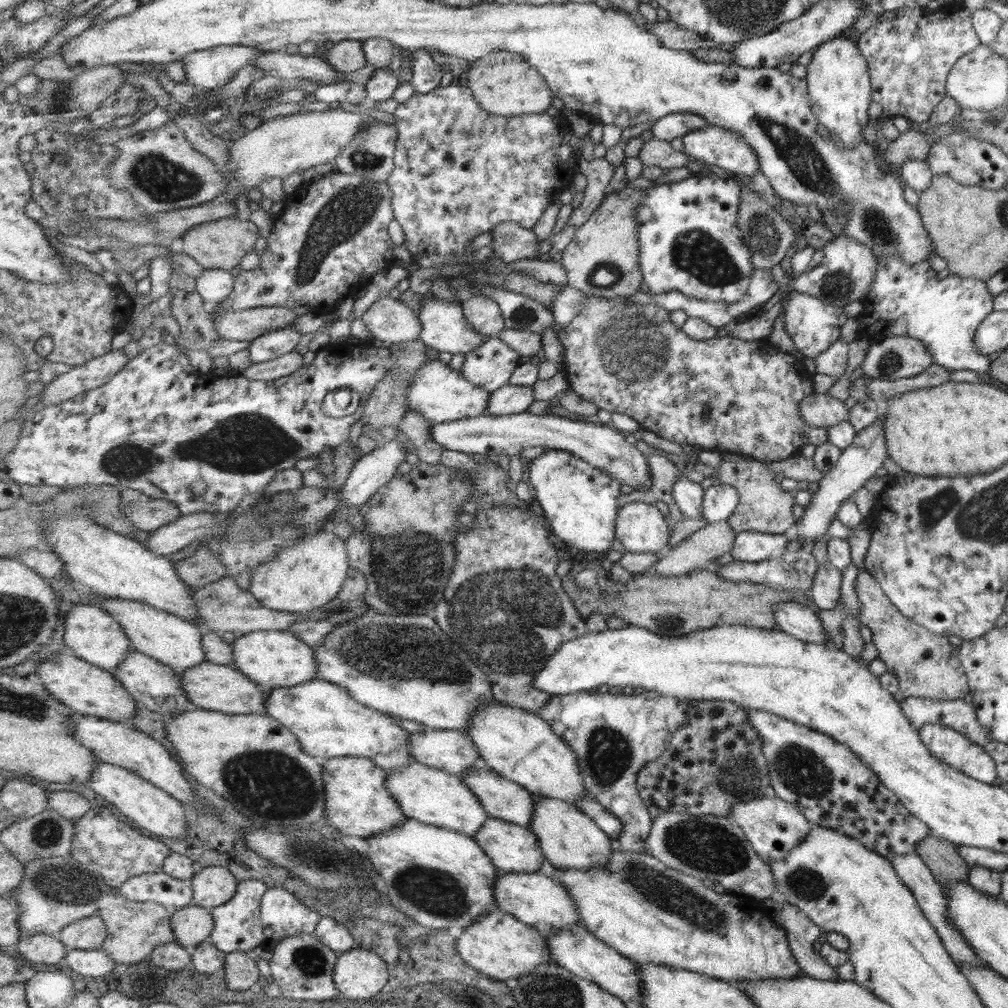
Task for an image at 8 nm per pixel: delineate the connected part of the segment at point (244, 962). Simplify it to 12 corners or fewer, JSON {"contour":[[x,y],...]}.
{"contour":[[243,951],[227,953],[224,971],[231,992],[259,980],[257,962]]}

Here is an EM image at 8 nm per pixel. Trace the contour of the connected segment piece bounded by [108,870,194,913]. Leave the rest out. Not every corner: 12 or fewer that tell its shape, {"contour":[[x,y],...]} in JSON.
{"contour":[[164,870],[108,887],[172,913],[193,903],[192,879]]}

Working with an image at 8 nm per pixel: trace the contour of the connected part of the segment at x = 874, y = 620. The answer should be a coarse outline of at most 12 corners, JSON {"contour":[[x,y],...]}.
{"contour":[[865,571],[858,623],[904,697],[969,692],[958,647],[889,602]]}

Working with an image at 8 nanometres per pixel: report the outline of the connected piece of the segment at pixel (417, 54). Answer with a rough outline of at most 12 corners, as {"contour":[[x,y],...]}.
{"contour":[[421,49],[412,53],[413,87],[427,94],[439,88],[442,67]]}

